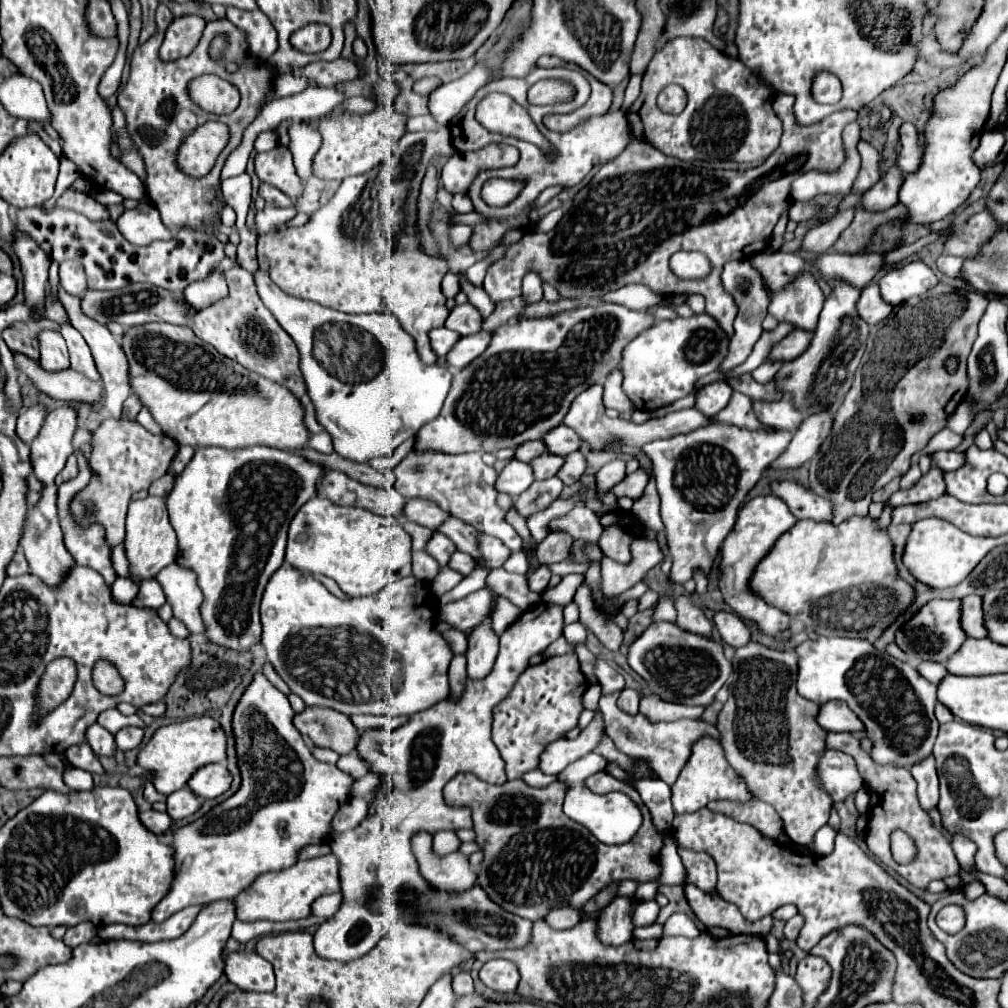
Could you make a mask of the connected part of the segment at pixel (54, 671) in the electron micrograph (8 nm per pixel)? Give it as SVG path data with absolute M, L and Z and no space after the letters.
M58 659L52 661L42 677L42 687L40 687L40 707L42 711L54 709L60 705L72 691L76 681L76 669L74 661L70 659Z

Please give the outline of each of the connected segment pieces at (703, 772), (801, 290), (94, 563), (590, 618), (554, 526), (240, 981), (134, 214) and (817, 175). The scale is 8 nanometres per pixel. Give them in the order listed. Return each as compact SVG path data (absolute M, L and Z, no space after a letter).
M702 737L696 747L692 749L690 761L682 769L678 781L672 785L672 805L674 811L680 813L694 813L708 805L708 801L714 799L730 799L730 801L748 801L752 795L746 789L746 783L734 773L734 769L726 763L726 757L722 753L720 741L714 741L710 737Z
M812 271L796 273L782 291L774 293L768 313L780 323L792 323L796 329L814 331L822 309L824 293Z
M68 515L60 521L64 531L64 543L70 555L78 565L92 567L98 573L102 573L106 585L112 585L116 581L116 573L110 563L110 549L104 543L104 533L100 525L92 525L88 529L80 529L74 519Z
M586 579L578 587L574 595L574 602L580 607L580 621L602 641L602 645L606 649L618 651L620 643L622 643L622 629L610 617L606 617L602 611L598 611L594 607L592 591L590 591Z
M576 503L574 509L570 509L566 515L556 517L548 525L550 533L566 533L576 541L586 541L590 545L596 545L602 535L602 525L598 517L586 507L586 503Z
M232 951L224 957L224 973L230 983L244 991L272 991L274 971L256 951Z
M138 205L136 209L126 209L116 221L120 233L126 241L134 245L148 245L150 241L172 237L172 233L162 225L160 213L152 205Z
M857 121L849 123L842 132L845 150L845 161L834 174L824 174L819 170L811 170L799 175L791 185L790 195L795 201L808 201L814 195L850 193L850 187L860 171L860 155L856 149L860 140L860 126Z

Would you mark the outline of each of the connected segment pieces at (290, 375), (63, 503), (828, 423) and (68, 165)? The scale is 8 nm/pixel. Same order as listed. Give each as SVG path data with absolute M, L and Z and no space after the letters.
M232 267L226 273L226 281L230 287L230 297L216 301L214 305L210 305L206 309L196 311L192 331L202 341L208 341L210 345L214 345L218 353L238 361L248 371L254 371L254 373L290 389L290 393L304 407L304 425L306 425L308 433L310 435L320 433L322 425L318 425L318 421L314 417L314 407L310 405L310 399L306 395L306 387L302 381L302 373L298 369L298 349L296 349L294 341L290 339L290 335L286 335L286 331L278 325L278 321L272 317L268 307L258 297L254 275L242 267Z
M79 448L74 453L78 459L79 473L72 481L67 481L58 487L58 510L60 515L68 511L70 501L76 493L80 492L90 481L91 473L88 462L83 457Z
M832 407L824 409L822 413L810 415L802 421L802 425L794 431L794 439L790 441L788 449L772 463L772 467L798 467L808 461L814 453L818 453L822 441L832 433Z
M62 157L54 194L51 199L44 204L44 208L48 210L52 209L60 195L62 195L80 175L74 163Z

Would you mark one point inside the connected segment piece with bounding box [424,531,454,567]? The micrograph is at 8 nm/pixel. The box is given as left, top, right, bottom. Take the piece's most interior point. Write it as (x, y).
(439, 547)

